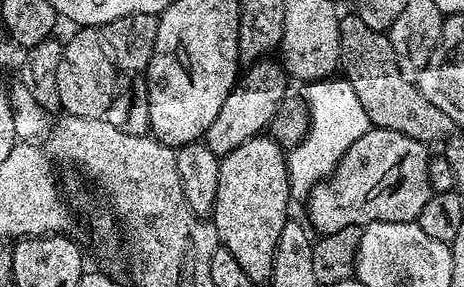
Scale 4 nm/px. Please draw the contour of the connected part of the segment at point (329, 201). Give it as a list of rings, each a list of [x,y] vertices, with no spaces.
[[[372,126],[368,132],[361,134],[361,138],[357,138],[357,142],[353,142],[353,146],[349,146],[349,150],[345,150],[345,154],[331,175],[326,180],[315,184],[311,193],[305,197],[308,220],[306,223],[319,236],[345,230],[345,226],[363,228],[373,222],[416,223],[421,210],[425,210],[425,202],[429,202],[433,194],[429,182],[430,165],[428,145],[417,142],[417,138],[397,134],[397,130],[385,130]]]

